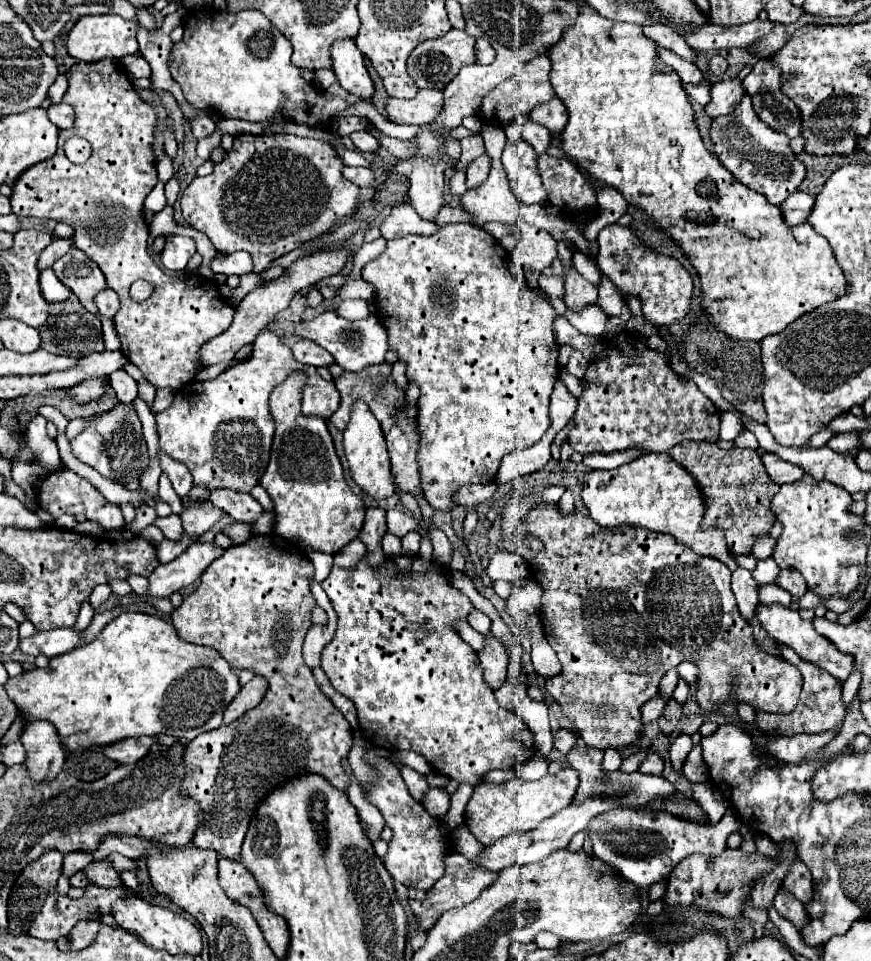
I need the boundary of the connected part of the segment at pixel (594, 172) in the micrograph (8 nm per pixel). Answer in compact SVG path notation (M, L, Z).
M579 5L579 17L577 23L573 27L569 27L561 41L557 45L553 45L547 53L551 57L553 69L551 69L551 85L555 89L555 95L565 103L567 111L569 111L569 121L567 127L561 133L561 151L565 153L565 157L569 161L573 161L577 165L577 169L585 171L589 175L589 183L595 187L615 187L629 205L633 205L635 209L643 211L647 215L647 219L653 219L655 225L685 253L685 257L691 261L691 265L695 267L699 281L701 281L701 305L703 311L707 313L707 317L711 317L711 325L715 325L715 329L727 337L735 337L739 341L761 341L767 335L773 333L781 333L791 321L795 321L797 317L801 317L803 313L825 305L827 301L833 301L835 297L841 297L841 293L845 291L845 277L843 271L839 269L837 261L831 257L831 247L829 241L821 235L817 235L811 225L801 223L789 229L789 225L785 225L785 221L781 219L779 207L775 205L767 205L765 197L759 197L759 193L747 189L747 185L743 185L741 181L737 181L721 163L719 159L709 153L703 145L703 139L699 135L697 123L695 123L695 113L693 107L687 99L685 89L681 87L681 79L679 75L661 63L659 55L657 55L657 45L647 39L641 31L641 25L635 23L619 23L619 21L611 21L601 17L591 5Z

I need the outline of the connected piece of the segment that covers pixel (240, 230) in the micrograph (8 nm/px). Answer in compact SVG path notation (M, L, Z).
M239 135L223 163L215 165L211 175L193 179L183 191L183 219L193 229L203 231L217 251L227 255L233 251L247 251L253 257L253 273L261 273L271 261L327 233L361 205L361 189L347 181L341 169L343 161L325 141L295 135Z

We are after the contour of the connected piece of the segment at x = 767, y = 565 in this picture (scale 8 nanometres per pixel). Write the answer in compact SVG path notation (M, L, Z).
M773 559L767 561L759 561L757 569L753 571L753 579L757 581L757 585L767 585L767 583L775 583L777 575L779 575L779 565Z

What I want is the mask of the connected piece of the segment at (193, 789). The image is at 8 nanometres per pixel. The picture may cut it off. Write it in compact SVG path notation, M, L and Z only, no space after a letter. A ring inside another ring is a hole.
M269 533L253 535L249 541L225 549L225 553L207 567L197 591L189 595L171 615L171 623L179 639L193 645L213 647L233 671L249 669L251 673L267 679L267 693L255 709L247 711L231 725L195 737L185 747L183 761L187 775L181 781L179 791L183 797L199 803L199 827L191 839L193 847L211 849L221 857L233 859L241 853L241 845L257 805L271 793L273 787L307 771L319 773L341 791L347 791L349 787L349 775L343 771L341 759L349 753L353 743L351 725L319 689L313 671L305 665L301 655L305 633L311 627L311 611L317 605L309 587L313 575L313 563L295 547L293 541L285 541L279 535Z

